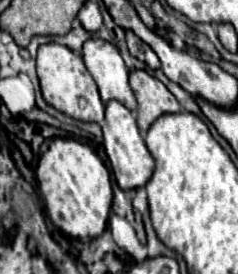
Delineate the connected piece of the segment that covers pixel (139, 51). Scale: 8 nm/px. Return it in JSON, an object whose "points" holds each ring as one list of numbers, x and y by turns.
{"points":[[126,31,126,41,128,41,128,49,130,49,130,53,134,55,134,57,138,57,138,59,142,59,142,61,146,61,148,57,150,57,150,49,146,49,144,45,142,45,142,41,132,33,132,31]]}

